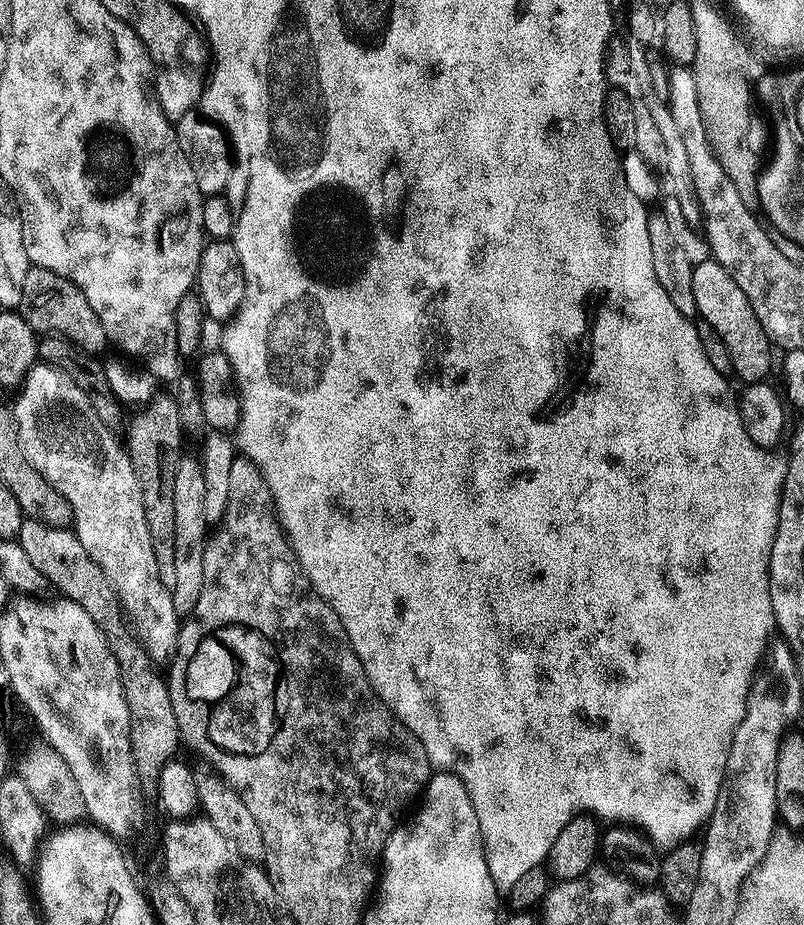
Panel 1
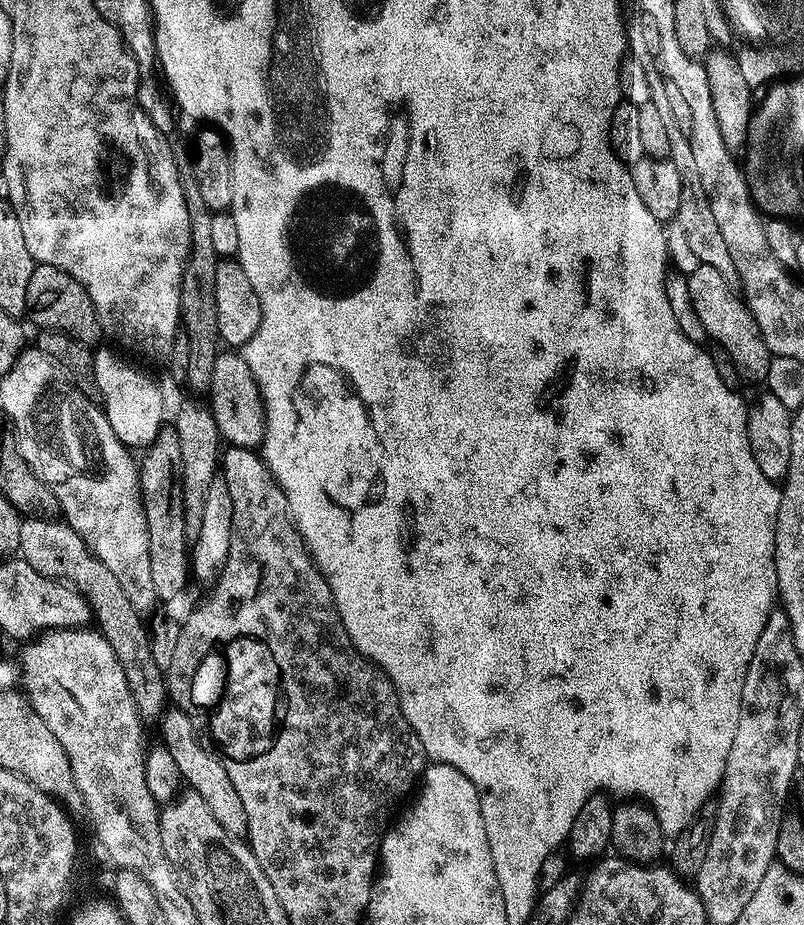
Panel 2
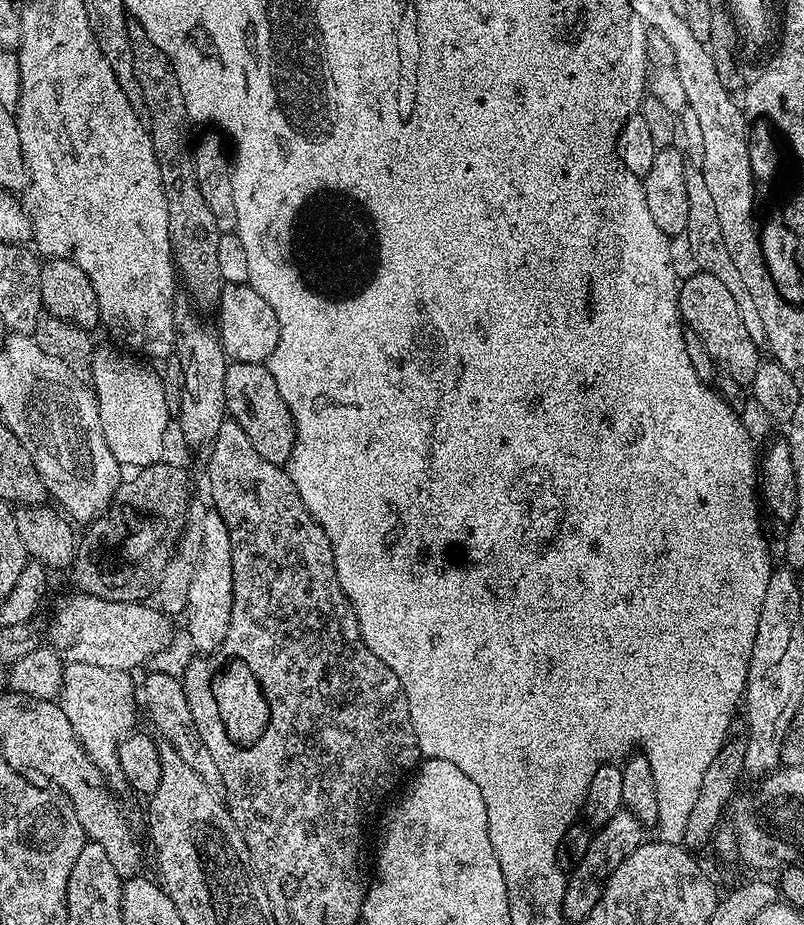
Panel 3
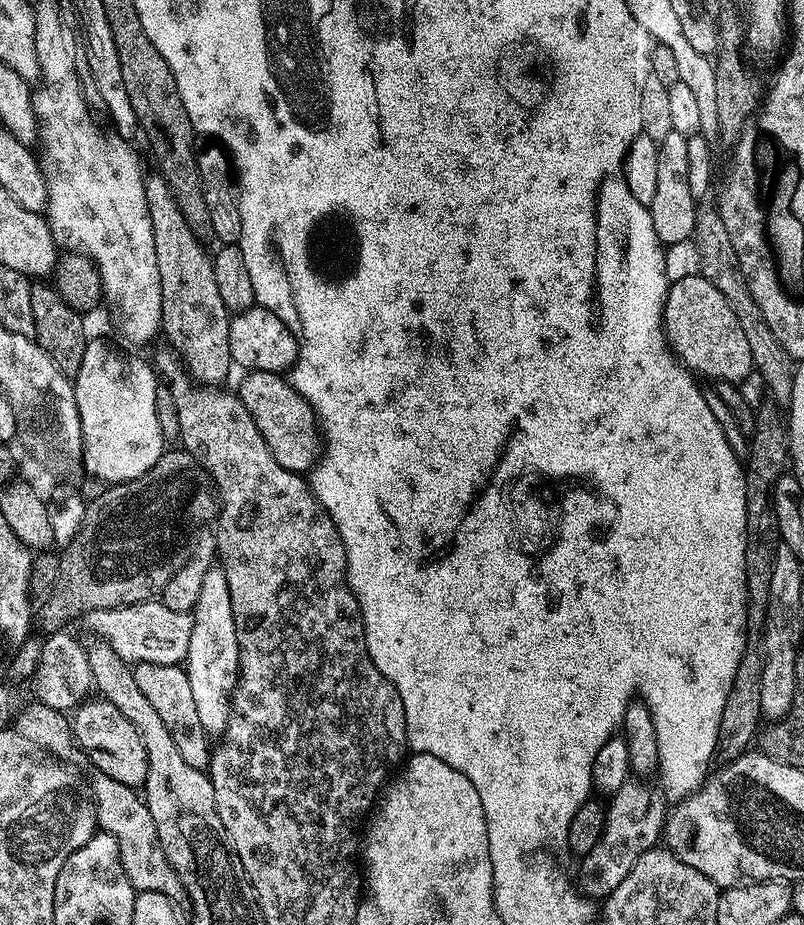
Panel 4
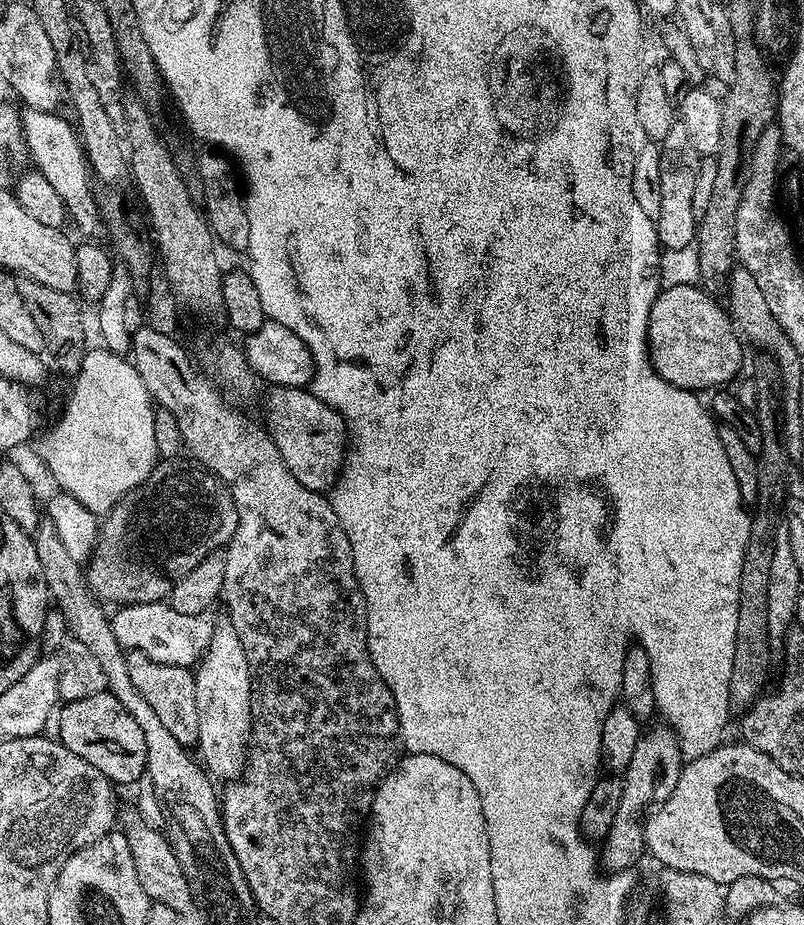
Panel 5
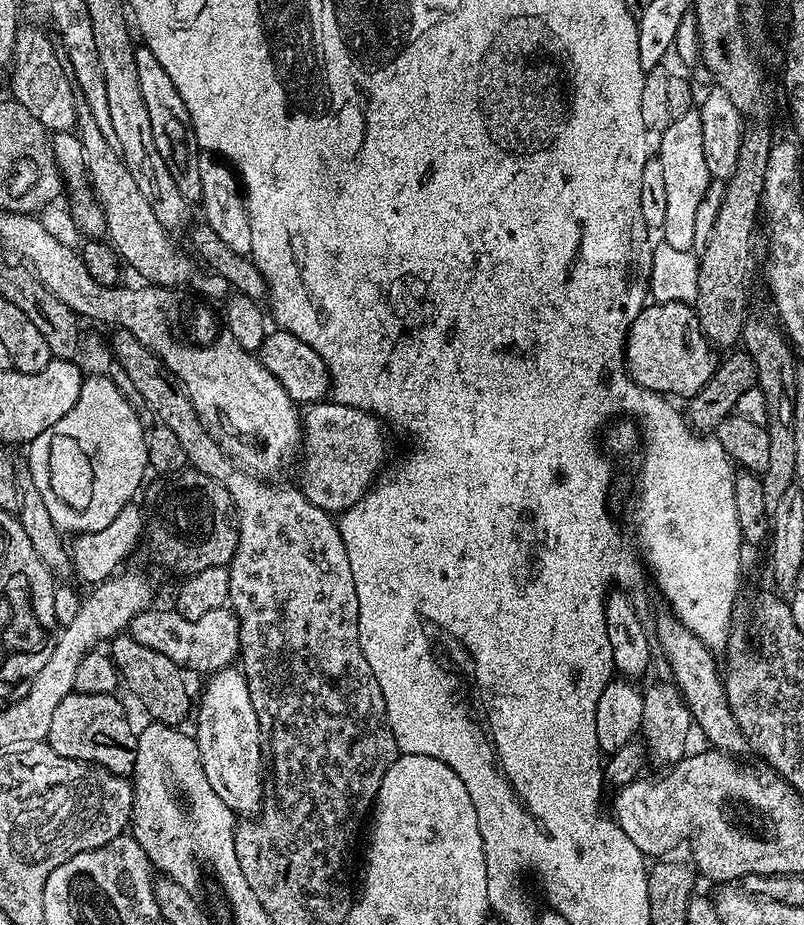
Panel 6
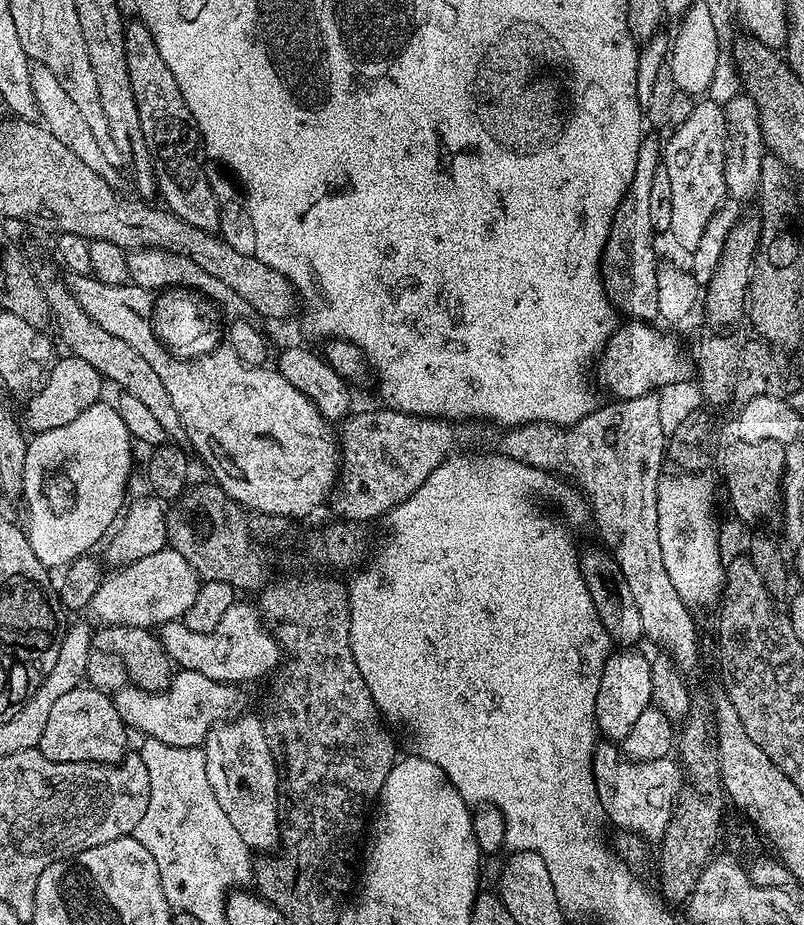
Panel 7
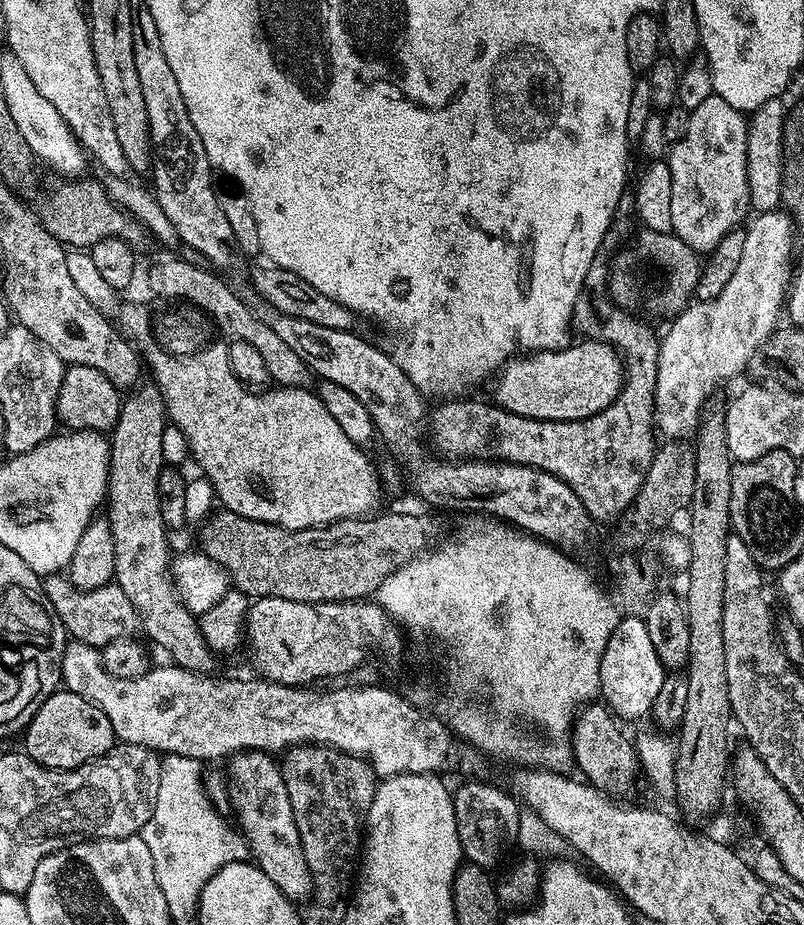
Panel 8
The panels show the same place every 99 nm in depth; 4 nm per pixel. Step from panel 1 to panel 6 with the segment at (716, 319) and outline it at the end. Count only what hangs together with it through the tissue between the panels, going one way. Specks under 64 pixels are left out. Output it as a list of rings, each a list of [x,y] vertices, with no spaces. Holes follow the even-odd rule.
[[[652,302],[641,308],[638,318],[634,318],[628,330],[626,367],[632,379],[641,384],[643,388],[649,388],[651,392],[659,392],[668,398],[677,398],[676,396],[691,398],[702,391],[716,372],[718,360],[712,357],[712,352],[714,353],[713,345],[704,335],[704,329],[700,326],[700,318],[691,303]]]

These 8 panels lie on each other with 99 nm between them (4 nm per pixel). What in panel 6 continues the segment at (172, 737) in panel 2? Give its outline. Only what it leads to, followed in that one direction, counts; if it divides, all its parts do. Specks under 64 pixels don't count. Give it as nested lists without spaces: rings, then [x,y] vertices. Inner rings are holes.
[[[127,634],[112,637],[110,655],[116,663],[116,671],[120,673],[123,683],[128,683],[129,690],[140,699],[141,706],[152,715],[149,717],[155,723],[180,726],[187,716],[189,719],[194,696],[188,693],[188,684],[184,681],[185,669],[170,662],[166,654],[158,654],[158,650],[150,650],[150,646],[142,646],[142,642],[134,642],[134,638]]]

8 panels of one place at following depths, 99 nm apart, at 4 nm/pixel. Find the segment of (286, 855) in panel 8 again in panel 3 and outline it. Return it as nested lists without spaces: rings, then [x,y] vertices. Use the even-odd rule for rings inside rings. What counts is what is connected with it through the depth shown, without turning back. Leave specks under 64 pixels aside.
[[[209,510],[204,520],[199,521],[202,530],[202,558],[198,570],[194,570],[194,582],[190,582],[190,598],[186,609],[188,616],[188,636],[197,648],[197,653],[211,654],[219,648],[230,630],[232,613],[232,551],[230,550],[230,530],[226,522],[215,510]]]

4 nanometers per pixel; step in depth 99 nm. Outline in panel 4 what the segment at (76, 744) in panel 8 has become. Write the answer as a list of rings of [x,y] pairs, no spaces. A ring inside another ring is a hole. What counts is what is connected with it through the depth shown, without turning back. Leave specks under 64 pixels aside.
[[[103,698],[89,699],[75,709],[70,723],[79,749],[92,759],[95,771],[110,774],[114,782],[122,782],[131,788],[139,789],[143,785],[148,769],[146,746],[142,746],[140,731],[122,710],[118,710],[118,706]]]

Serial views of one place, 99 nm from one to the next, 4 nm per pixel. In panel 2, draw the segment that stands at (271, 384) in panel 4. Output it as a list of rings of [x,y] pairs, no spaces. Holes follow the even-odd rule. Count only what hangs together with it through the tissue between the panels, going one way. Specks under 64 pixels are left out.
[[[224,350],[214,362],[210,391],[210,407],[218,422],[221,437],[229,445],[237,448],[259,449],[263,445],[268,430],[268,413],[259,382],[243,355],[236,350]]]

